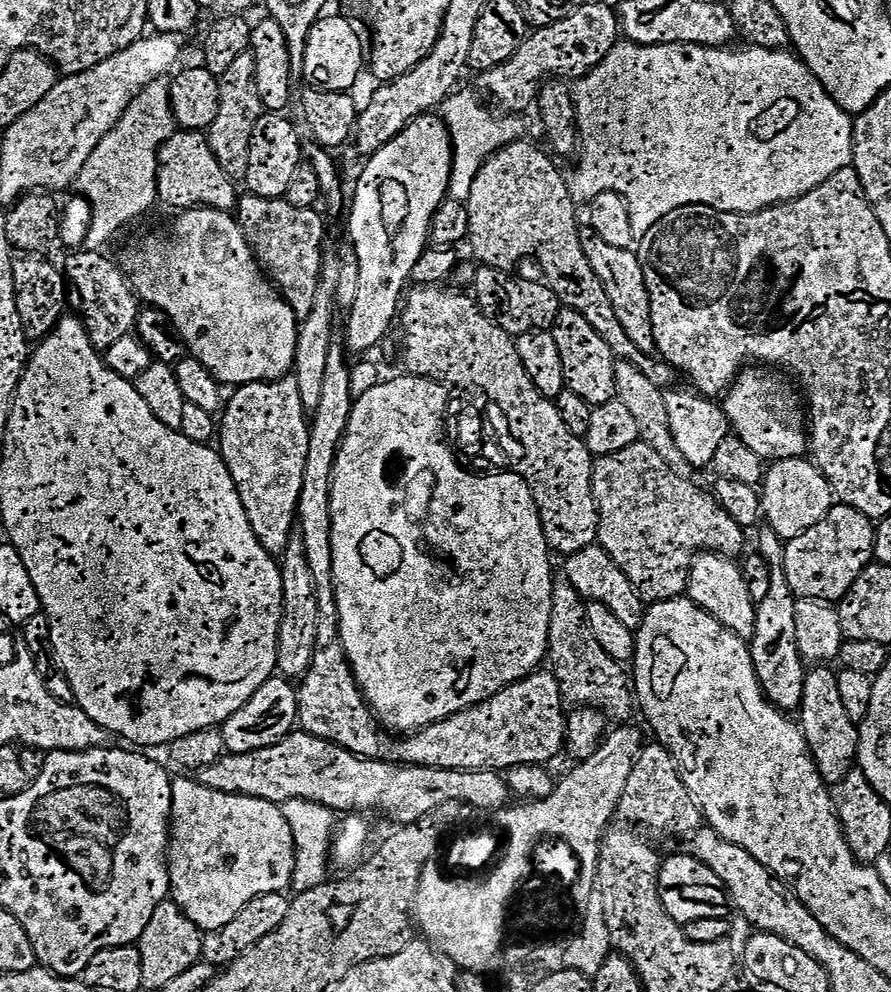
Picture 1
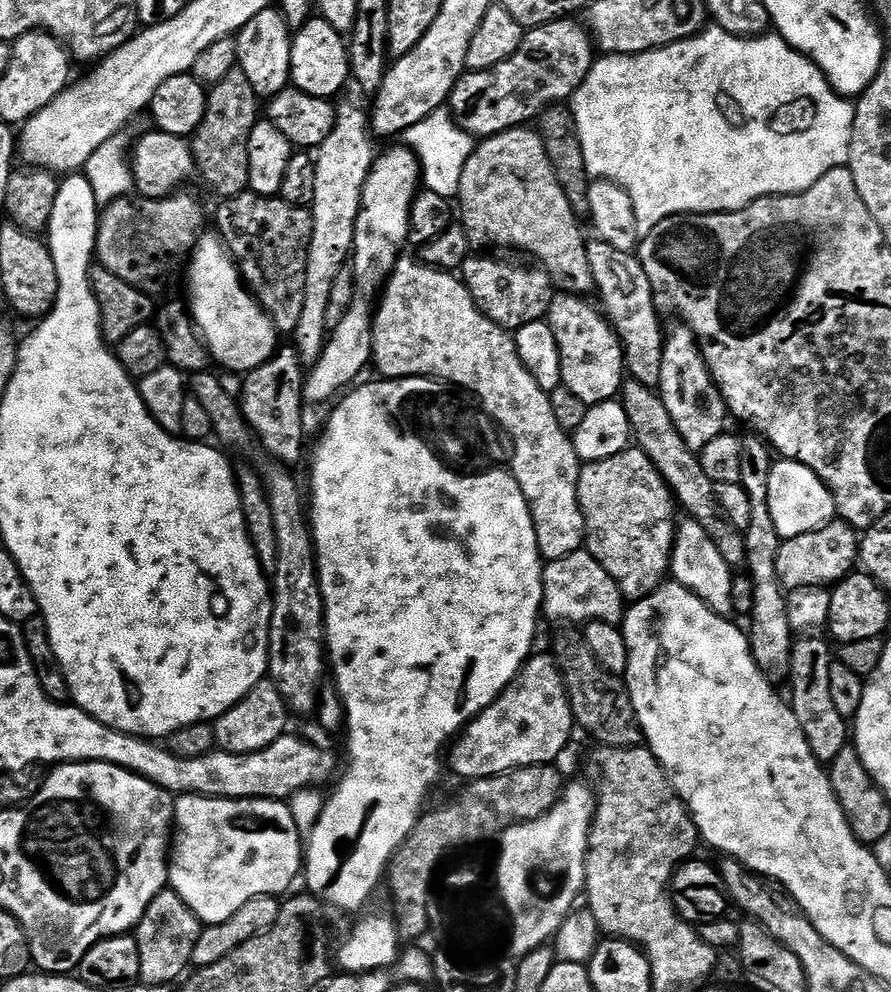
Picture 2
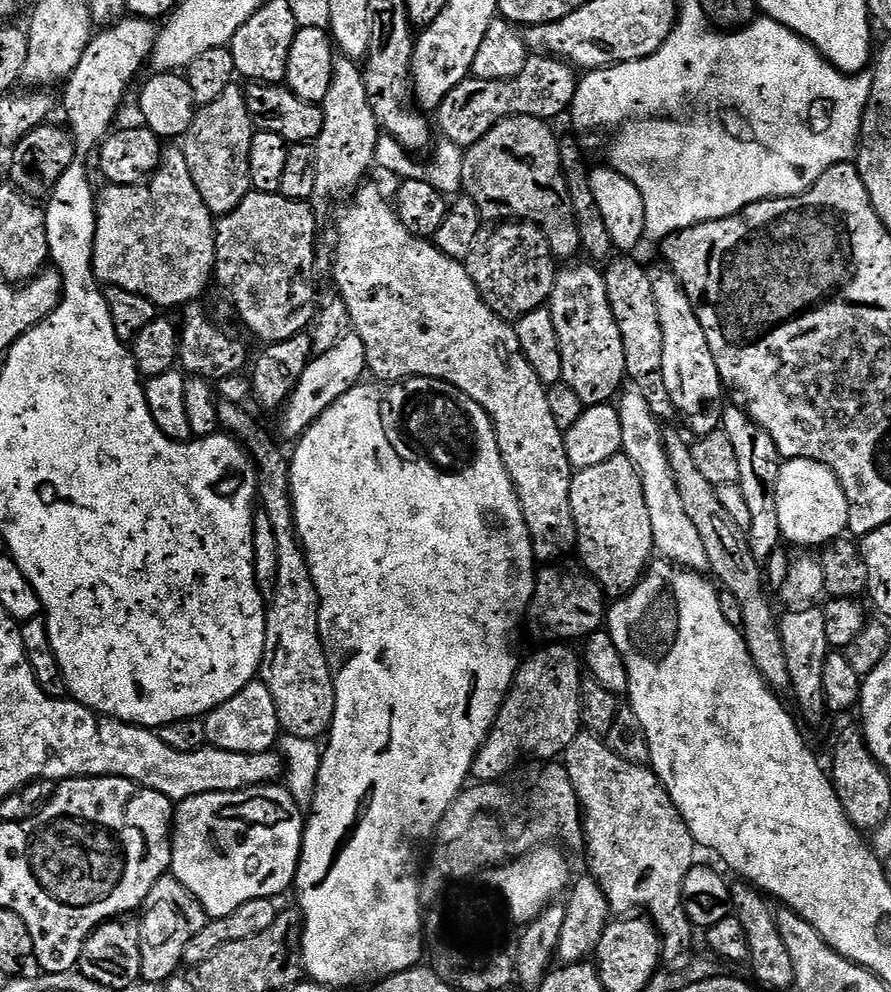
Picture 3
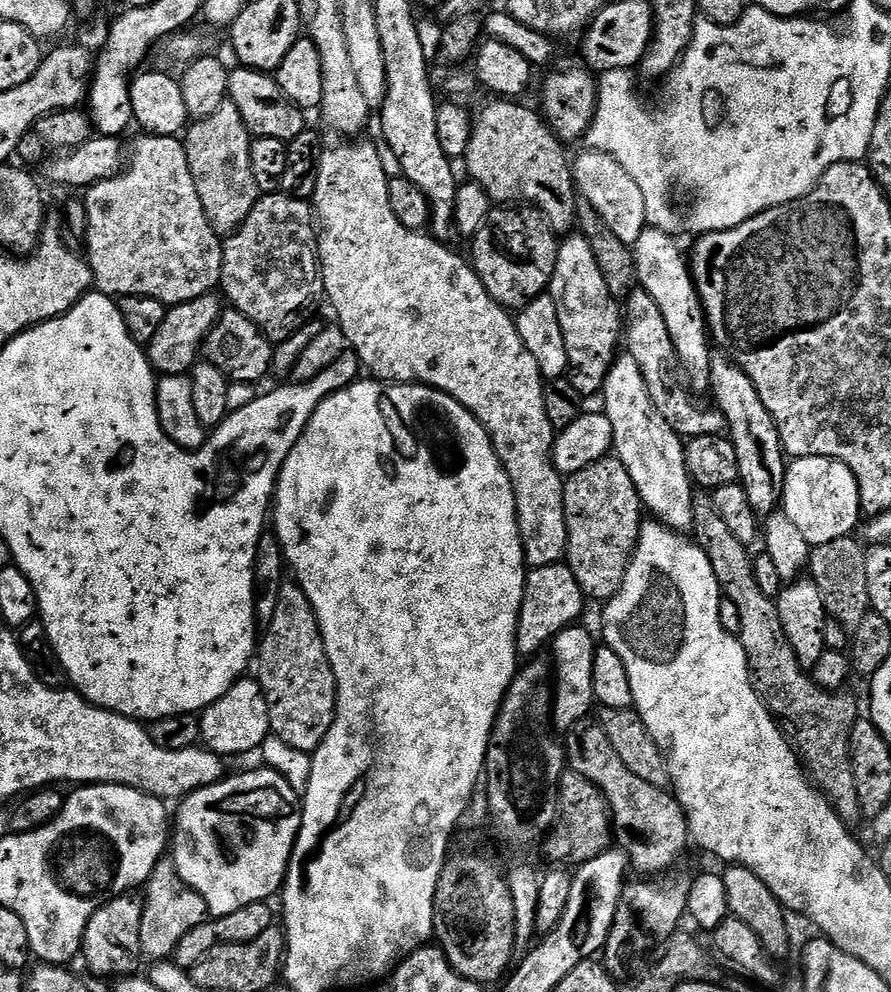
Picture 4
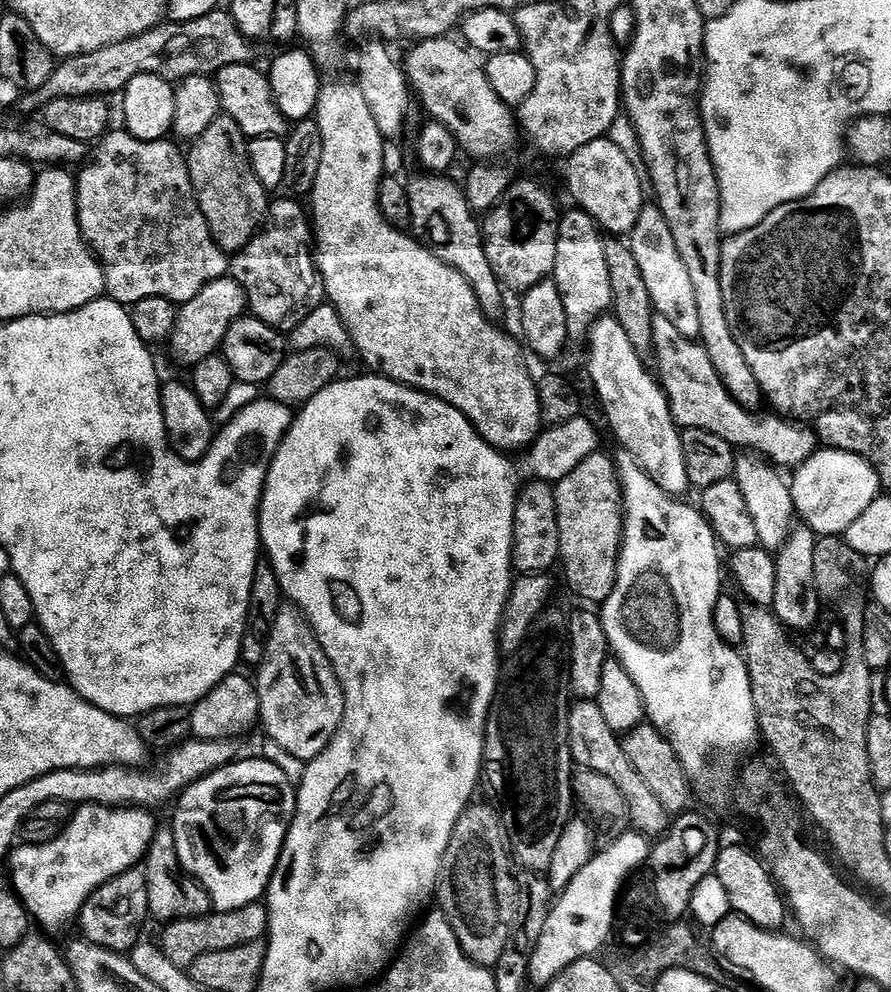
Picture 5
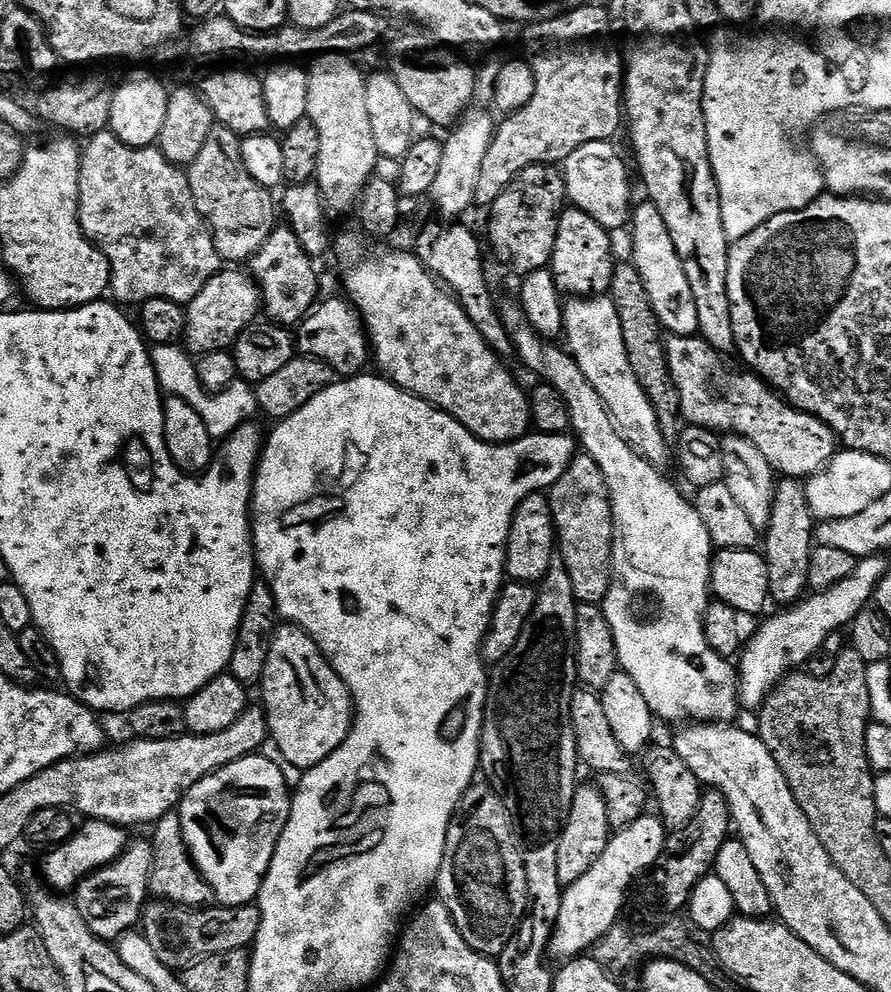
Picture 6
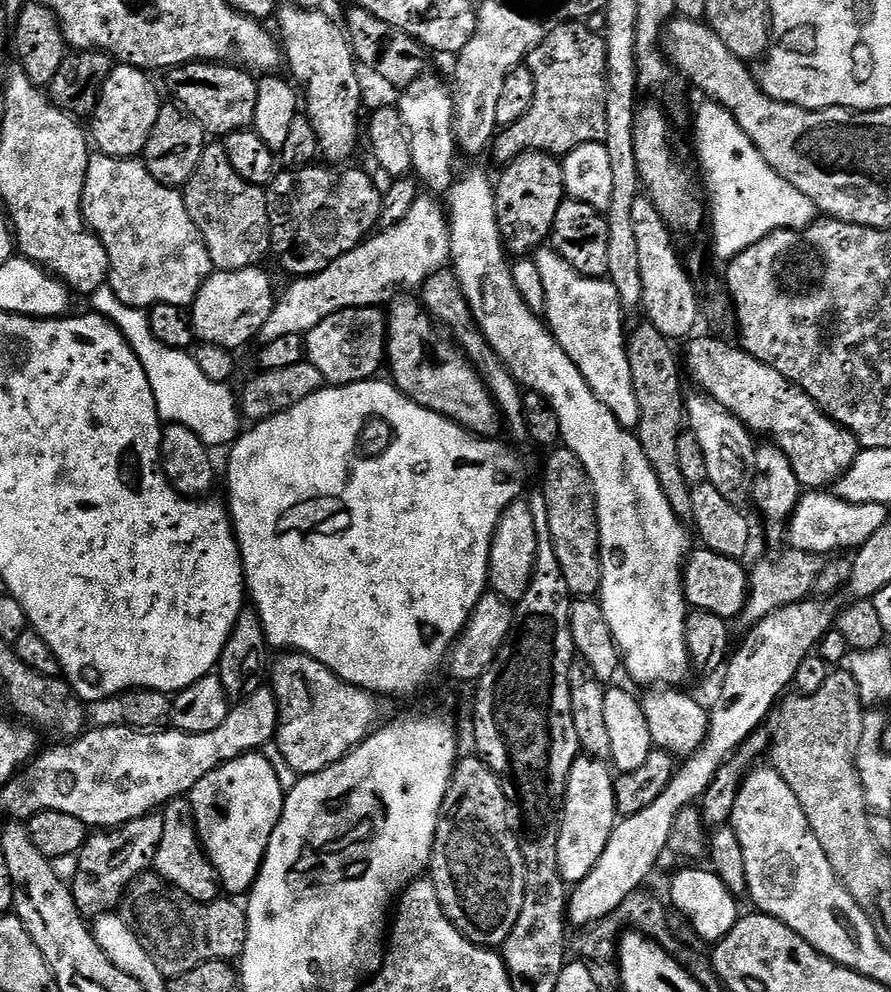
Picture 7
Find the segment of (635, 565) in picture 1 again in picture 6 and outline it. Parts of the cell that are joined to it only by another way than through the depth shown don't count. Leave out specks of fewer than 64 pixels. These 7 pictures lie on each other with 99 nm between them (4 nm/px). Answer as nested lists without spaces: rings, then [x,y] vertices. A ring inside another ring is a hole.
[[[577,454],[570,466],[558,478],[550,490],[552,505],[552,525],[556,528],[558,560],[570,576],[570,586],[574,588],[577,601],[581,604],[603,605],[610,583],[610,565],[612,562],[612,506],[608,501],[608,487],[604,475],[587,454]]]

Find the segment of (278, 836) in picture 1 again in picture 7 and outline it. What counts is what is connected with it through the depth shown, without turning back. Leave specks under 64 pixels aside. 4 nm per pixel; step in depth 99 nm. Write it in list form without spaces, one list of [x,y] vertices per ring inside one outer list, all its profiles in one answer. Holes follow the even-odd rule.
[[[249,754],[226,762],[222,767],[206,774],[206,778],[202,778],[192,787],[190,799],[196,819],[196,829],[201,842],[204,843],[204,853],[208,855],[208,861],[214,866],[225,893],[247,893],[256,881],[268,849],[270,834],[274,834],[274,826],[278,826],[280,821],[285,795],[286,789],[280,783],[274,766],[263,754]]]

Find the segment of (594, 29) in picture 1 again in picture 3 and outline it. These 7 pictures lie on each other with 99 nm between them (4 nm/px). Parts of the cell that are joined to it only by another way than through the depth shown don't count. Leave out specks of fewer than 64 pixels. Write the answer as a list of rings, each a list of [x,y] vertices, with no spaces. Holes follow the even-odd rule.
[[[532,54],[529,55],[526,66],[522,66],[522,70],[518,70],[518,74],[508,80],[483,80],[472,76],[454,86],[454,90],[442,98],[434,116],[435,119],[440,119],[443,139],[467,150],[508,116],[529,116],[552,122],[555,121],[555,116],[560,116],[563,112],[565,115],[576,97],[577,83],[577,69],[567,60],[559,60],[557,56],[547,54]]]

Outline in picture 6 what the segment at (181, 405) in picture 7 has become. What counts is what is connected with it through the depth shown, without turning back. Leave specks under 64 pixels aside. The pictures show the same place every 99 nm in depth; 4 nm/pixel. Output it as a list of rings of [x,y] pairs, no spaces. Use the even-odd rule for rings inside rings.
[[[156,346],[151,349],[152,363],[156,365],[156,377],[160,380],[161,389],[168,396],[179,396],[187,402],[206,424],[213,438],[227,438],[238,430],[240,424],[257,415],[256,393],[253,385],[235,382],[224,392],[212,395],[205,391],[198,380],[193,357],[180,346]]]

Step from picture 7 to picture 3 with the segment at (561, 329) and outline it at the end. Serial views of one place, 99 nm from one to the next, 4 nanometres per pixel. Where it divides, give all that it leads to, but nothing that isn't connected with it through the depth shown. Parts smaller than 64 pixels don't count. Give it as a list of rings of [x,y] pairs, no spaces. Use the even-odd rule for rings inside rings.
[[[634,386],[629,387],[619,397],[618,407],[624,443],[622,452],[630,462],[634,462],[642,478],[642,488],[646,494],[646,508],[650,510],[650,524],[654,526],[656,552],[669,564],[689,568],[691,572],[707,573],[709,566],[706,558],[706,545],[698,534],[698,526],[690,522],[686,509],[682,506],[682,497],[678,495],[678,486],[670,470],[661,423],[651,412],[649,403]]]

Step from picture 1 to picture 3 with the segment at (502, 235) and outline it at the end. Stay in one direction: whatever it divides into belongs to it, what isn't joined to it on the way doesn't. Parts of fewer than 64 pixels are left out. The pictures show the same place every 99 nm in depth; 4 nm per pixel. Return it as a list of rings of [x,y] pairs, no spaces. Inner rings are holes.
[[[508,116],[498,122],[498,126],[491,128],[475,146],[465,151],[462,162],[462,192],[472,199],[474,206],[478,206],[481,221],[536,224],[548,235],[550,250],[557,261],[568,262],[579,257],[582,249],[578,222],[574,218],[574,206],[570,206],[570,190],[566,190],[566,178],[562,174],[560,140],[552,133],[552,127],[547,120],[529,116]]]

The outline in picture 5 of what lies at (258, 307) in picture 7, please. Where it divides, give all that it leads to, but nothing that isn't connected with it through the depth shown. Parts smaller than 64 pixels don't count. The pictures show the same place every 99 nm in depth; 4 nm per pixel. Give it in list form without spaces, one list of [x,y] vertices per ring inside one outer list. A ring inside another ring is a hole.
[[[231,275],[223,276],[221,280],[210,282],[190,302],[179,305],[172,337],[166,342],[166,348],[172,351],[172,360],[181,364],[185,370],[191,370],[203,359],[217,355],[224,347],[226,330],[232,323],[245,315],[248,299]]]

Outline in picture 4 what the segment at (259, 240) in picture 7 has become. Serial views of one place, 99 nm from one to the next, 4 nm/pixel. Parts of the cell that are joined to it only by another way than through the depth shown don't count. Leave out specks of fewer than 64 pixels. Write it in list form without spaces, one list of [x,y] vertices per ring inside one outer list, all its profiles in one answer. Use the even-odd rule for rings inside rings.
[[[225,102],[214,110],[214,114],[210,114],[210,118],[189,123],[182,141],[189,158],[190,175],[194,178],[194,190],[198,190],[198,199],[202,201],[202,210],[206,210],[206,218],[217,236],[227,237],[246,222],[246,214],[254,210],[262,195],[254,182],[254,170],[250,170],[253,137],[246,122],[242,122],[242,114],[238,114],[236,106]]]

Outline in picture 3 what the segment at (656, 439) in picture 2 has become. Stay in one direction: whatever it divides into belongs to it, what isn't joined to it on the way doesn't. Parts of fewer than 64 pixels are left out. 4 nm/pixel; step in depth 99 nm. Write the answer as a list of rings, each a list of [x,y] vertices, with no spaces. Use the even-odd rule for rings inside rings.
[[[668,430],[664,432],[664,445],[670,462],[670,470],[674,474],[674,482],[678,486],[678,495],[682,497],[682,506],[686,509],[690,522],[698,526],[698,534],[706,545],[706,558],[711,575],[719,581],[723,591],[732,592],[741,598],[754,595],[758,565],[754,554],[750,554],[745,529],[739,528],[734,518],[726,514],[722,502],[718,502],[717,487],[698,470],[697,463],[694,462],[692,444],[684,441],[678,433]]]

